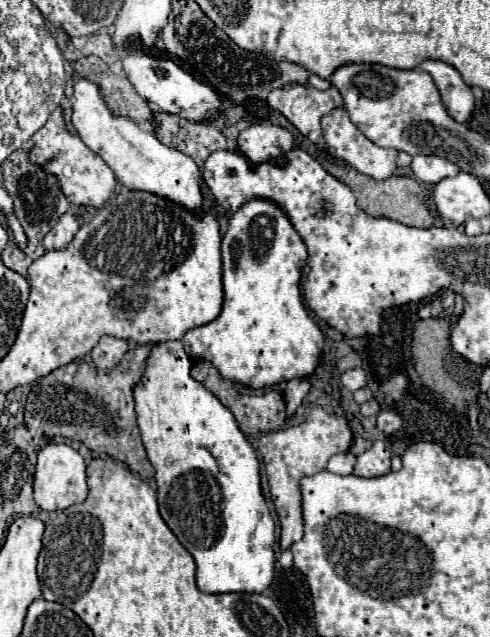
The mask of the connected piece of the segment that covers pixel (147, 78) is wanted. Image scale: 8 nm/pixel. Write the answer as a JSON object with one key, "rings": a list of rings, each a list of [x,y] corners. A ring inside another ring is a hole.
{"rings":[[[129,53],[121,59],[121,63],[123,63],[123,71],[125,71],[129,83],[135,87],[135,91],[143,99],[151,101],[159,111],[177,113],[191,121],[205,121],[205,119],[209,119],[209,113],[213,119],[215,115],[221,113],[221,109],[219,109],[221,97],[209,85],[197,81],[193,75],[185,73],[173,61],[151,57],[145,53]]]}

